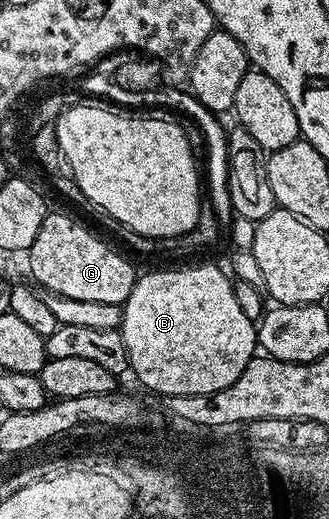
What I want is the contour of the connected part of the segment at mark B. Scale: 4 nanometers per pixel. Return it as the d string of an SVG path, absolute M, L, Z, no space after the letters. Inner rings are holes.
M195 264L192 268L167 268L164 272L147 272L138 277L129 294L126 304L123 305L123 341L129 354L129 368L135 376L147 388L152 388L155 392L160 392L163 398L169 396L192 396L193 394L209 394L229 386L239 375L241 370L250 362L252 356L257 352L257 324L256 321L245 318L245 313L241 311L241 306L237 302L235 285L232 277L226 271L214 268L211 264Z

